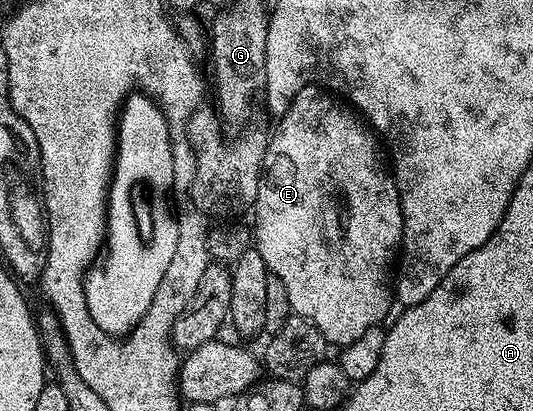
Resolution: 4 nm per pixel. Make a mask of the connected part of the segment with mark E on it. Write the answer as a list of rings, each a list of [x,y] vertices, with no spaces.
[[[319,86],[303,87],[291,100],[287,112],[280,115],[279,122],[281,122],[281,127],[278,128],[277,135],[274,138],[272,135],[265,147],[265,165],[261,172],[257,202],[251,211],[251,219],[253,218],[251,230],[255,235],[255,248],[263,256],[270,274],[283,280],[283,288],[287,288],[290,311],[296,317],[306,318],[308,322],[315,324],[315,328],[319,328],[319,332],[330,347],[340,348],[351,344],[351,340],[356,340],[358,336],[363,336],[367,328],[381,326],[387,316],[387,308],[395,301],[391,283],[395,278],[395,251],[400,247],[403,232],[401,197],[392,173],[387,169],[386,163],[385,166],[381,163],[383,150],[374,131],[348,105],[338,101],[332,93],[326,92]]]

